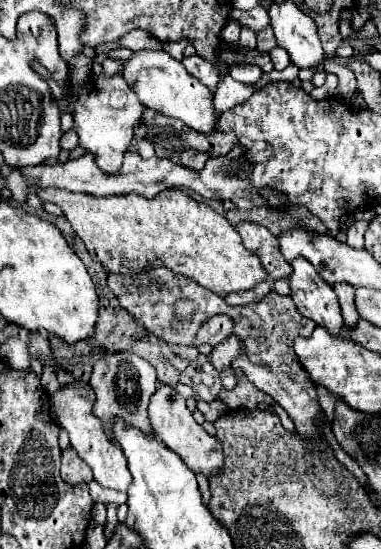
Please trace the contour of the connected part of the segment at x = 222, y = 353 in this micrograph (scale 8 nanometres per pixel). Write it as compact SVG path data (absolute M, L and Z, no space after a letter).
M229 336L225 342L221 342L221 344L217 344L217 346L213 348L213 352L211 352L211 364L213 364L213 368L215 368L217 372L225 372L225 370L231 366L231 362L233 362L241 352L243 352L241 340L239 340L237 336Z

